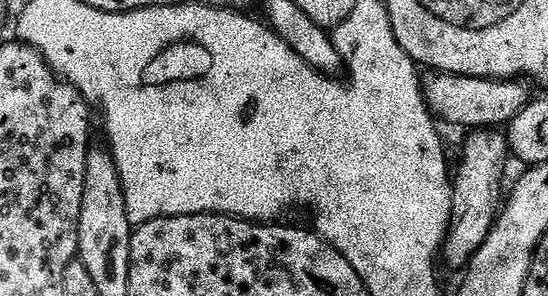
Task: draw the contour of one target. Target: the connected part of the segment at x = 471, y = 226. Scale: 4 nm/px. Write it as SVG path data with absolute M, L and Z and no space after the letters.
M476 129L471 132L472 135L464 143L464 148L460 151L460 168L455 168L454 171L454 182L452 185L452 220L448 226L448 235L444 239L444 245L442 248L442 263L448 267L460 267L459 269L467 268L469 259L474 257L474 253L478 253L478 249L486 241L486 237L491 233L493 225L496 223L496 217L500 214L500 209L502 206L502 196L506 191L506 183L504 187L504 166L507 165L508 159L510 160L510 148L508 145L508 140L499 130L496 129Z

